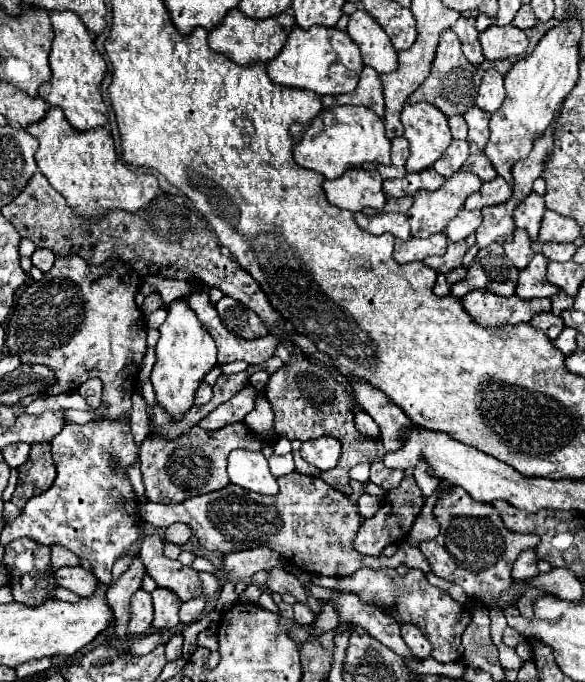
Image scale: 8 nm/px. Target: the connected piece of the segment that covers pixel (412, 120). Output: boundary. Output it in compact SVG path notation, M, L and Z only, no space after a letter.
M407 103L401 111L401 121L411 149L405 163L409 173L429 169L453 141L447 117L431 103Z

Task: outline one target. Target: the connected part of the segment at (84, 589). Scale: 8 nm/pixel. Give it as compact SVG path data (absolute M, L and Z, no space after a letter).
M61 567L53 573L53 577L59 587L65 587L79 597L89 597L97 587L97 577L83 567Z

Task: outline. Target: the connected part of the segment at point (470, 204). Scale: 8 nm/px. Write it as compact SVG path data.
M495 177L493 181L487 181L481 185L481 189L477 193L473 193L471 197L467 197L465 201L465 209L483 209L487 205L497 205L497 203L505 203L511 199L511 185L507 185L505 179Z

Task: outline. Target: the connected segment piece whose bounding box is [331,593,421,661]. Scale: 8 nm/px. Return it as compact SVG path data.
M341 593L335 599L331 599L331 603L337 607L341 615L341 623L351 621L353 625L367 629L369 635L373 635L377 641L387 645L397 655L411 661L421 661L409 651L409 647L401 639L399 623L391 615L385 615L385 611L381 611L379 607L361 603L361 599L357 599L357 595L351 593Z

